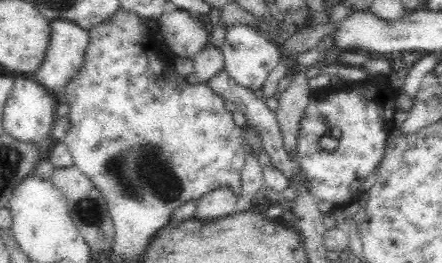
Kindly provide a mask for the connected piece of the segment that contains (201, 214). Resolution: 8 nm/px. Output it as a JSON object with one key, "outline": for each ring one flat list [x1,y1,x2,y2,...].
{"outline":[[217,186,199,198,194,216,199,220,215,220,232,214,237,210,238,198,239,194,228,186]]}

